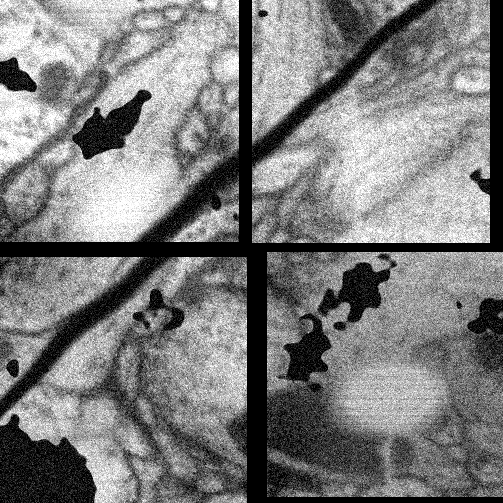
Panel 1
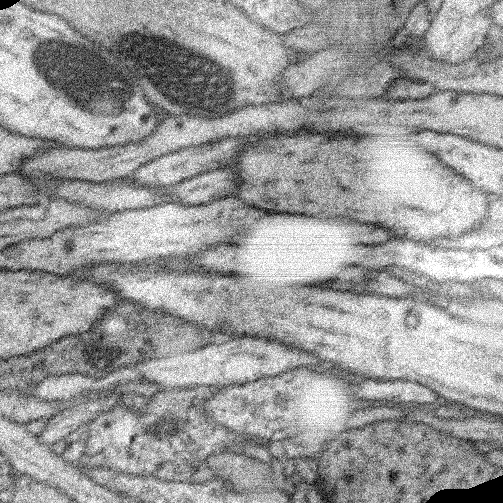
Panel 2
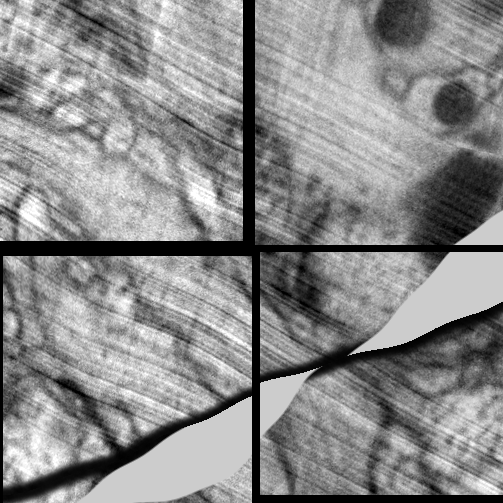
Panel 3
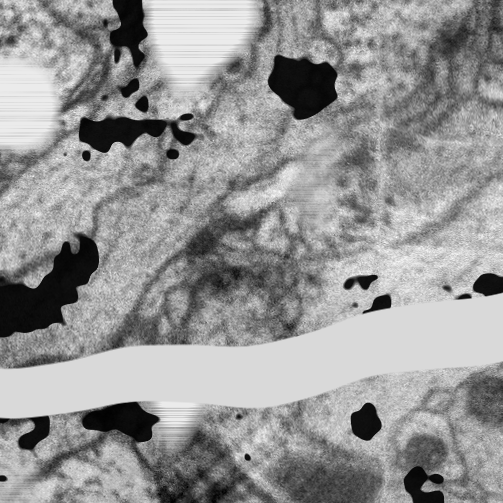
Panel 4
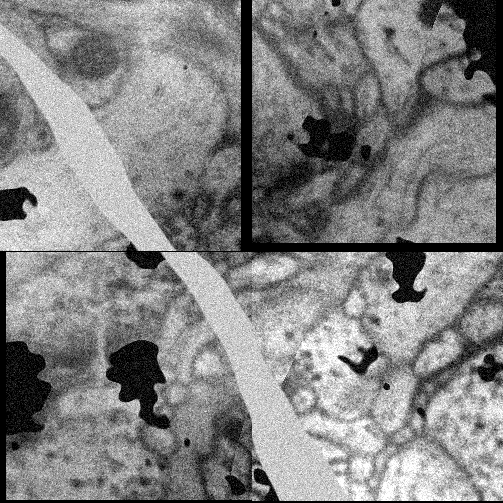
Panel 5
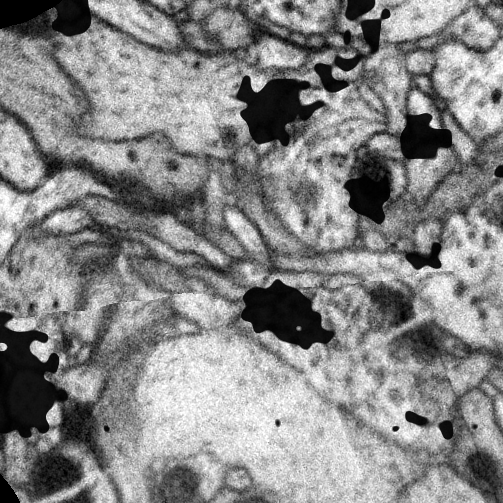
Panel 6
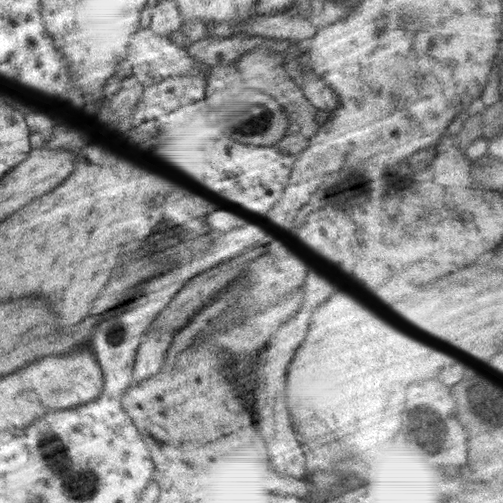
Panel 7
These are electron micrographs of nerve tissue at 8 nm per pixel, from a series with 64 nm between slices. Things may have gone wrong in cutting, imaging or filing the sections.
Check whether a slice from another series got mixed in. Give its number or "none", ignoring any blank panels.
2

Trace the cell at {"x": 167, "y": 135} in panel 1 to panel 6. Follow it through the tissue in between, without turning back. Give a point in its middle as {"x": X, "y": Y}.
{"x": 211, "y": 105}

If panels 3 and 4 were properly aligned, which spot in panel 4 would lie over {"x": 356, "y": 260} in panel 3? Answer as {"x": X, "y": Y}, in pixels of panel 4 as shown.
{"x": 247, "y": 323}

